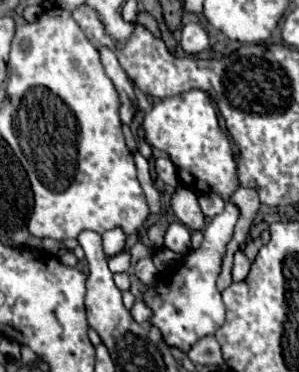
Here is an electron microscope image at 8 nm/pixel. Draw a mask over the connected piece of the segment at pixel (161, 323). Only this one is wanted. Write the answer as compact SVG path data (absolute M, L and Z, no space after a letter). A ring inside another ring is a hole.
M226 201L224 211L210 219L210 223L204 229L204 241L198 251L190 251L184 259L184 263L172 273L170 283L162 289L148 287L146 293L146 305L154 311L152 323L162 331L164 341L168 345L180 347L184 353L206 335L214 335L216 329L224 323L224 303L220 299L220 291L216 289L216 277L220 273L220 261L224 255L224 247L232 237L232 229L240 217L240 209Z

